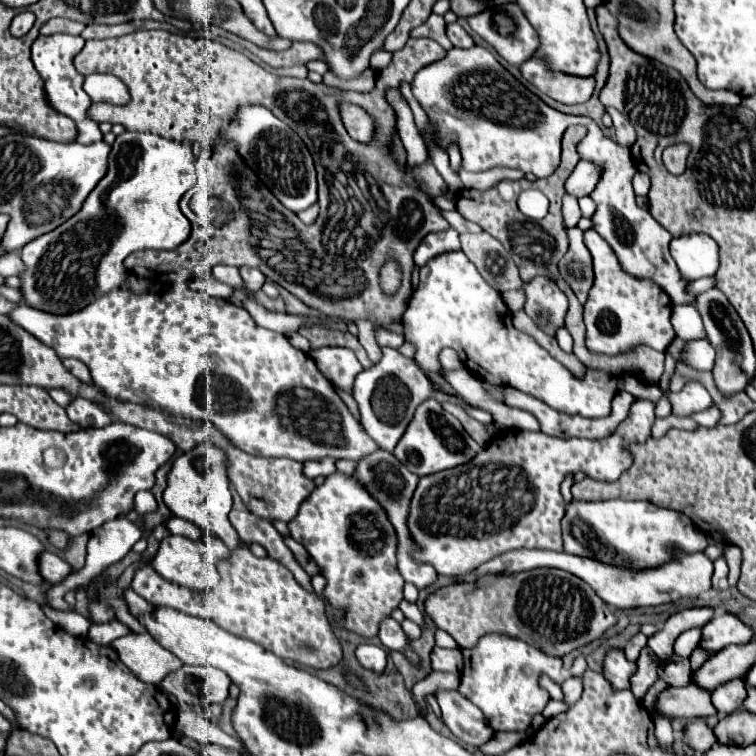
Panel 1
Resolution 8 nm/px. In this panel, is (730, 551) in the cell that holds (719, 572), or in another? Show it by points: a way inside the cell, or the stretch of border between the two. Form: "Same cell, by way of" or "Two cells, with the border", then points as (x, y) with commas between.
Two cells, with the border (723, 554), (726, 558), (729, 567), (729, 573), (725, 581)

